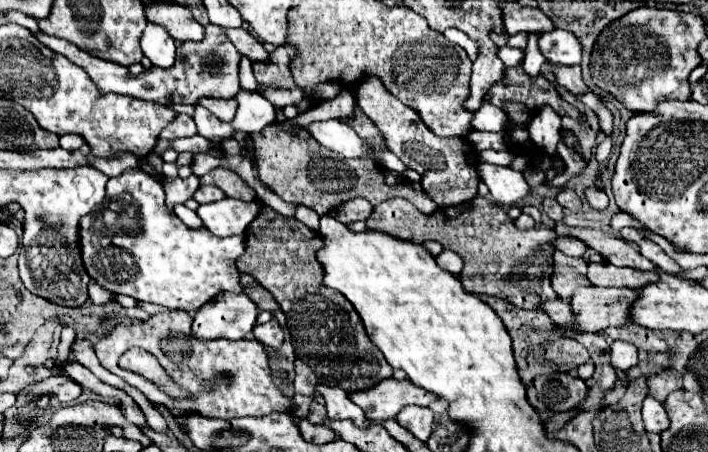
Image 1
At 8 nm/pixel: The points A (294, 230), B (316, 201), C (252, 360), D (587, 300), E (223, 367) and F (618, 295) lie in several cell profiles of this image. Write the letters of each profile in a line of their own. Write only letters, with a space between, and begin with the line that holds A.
A
B
C E
D F

